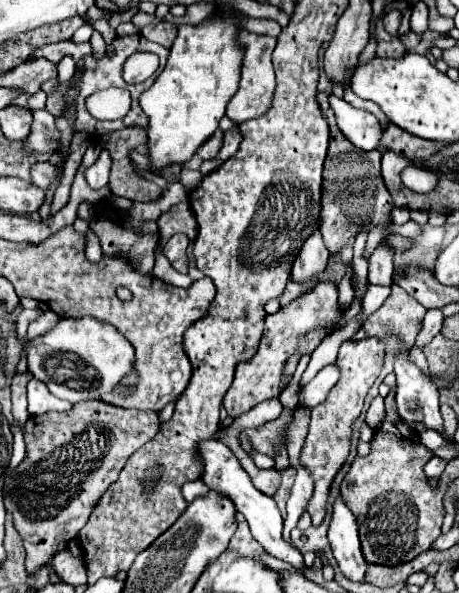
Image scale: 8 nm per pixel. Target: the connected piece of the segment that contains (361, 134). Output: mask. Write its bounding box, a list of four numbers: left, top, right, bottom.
[330,95,382,151]

